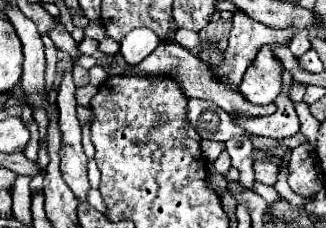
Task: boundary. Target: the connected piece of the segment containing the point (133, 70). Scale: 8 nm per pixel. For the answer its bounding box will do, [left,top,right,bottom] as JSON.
[109,42,277,118]

